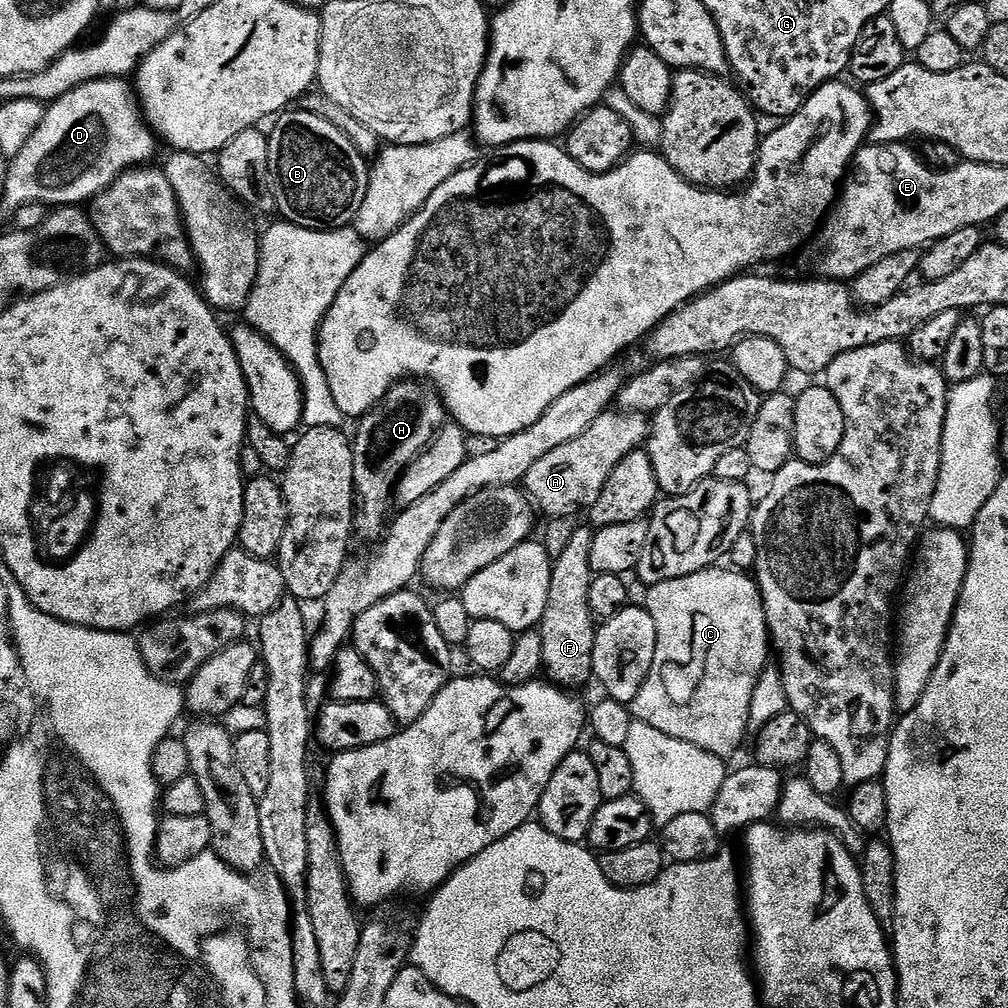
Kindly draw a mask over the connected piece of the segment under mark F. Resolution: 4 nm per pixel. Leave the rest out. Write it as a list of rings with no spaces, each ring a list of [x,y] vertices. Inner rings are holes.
[[[577,527],[566,550],[552,562],[550,598],[546,598],[546,614],[538,625],[542,638],[543,675],[557,688],[565,690],[580,690],[576,688],[593,679],[594,638],[598,627],[590,610],[590,582],[594,575],[590,566],[593,535],[591,527]]]

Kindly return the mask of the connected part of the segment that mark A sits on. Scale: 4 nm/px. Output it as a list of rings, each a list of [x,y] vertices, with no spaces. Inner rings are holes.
[[[603,412],[574,442],[566,442],[566,446],[558,446],[558,450],[550,450],[546,458],[534,462],[524,475],[523,491],[548,518],[575,513],[575,508],[587,509],[598,494],[602,494],[602,486],[606,486],[606,478],[614,474],[614,466],[647,441],[649,431],[650,420],[643,412]]]

